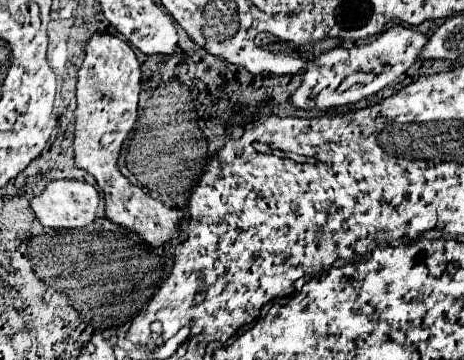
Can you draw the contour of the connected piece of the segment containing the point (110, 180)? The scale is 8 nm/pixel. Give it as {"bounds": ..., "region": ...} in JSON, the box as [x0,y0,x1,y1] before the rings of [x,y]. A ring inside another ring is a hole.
{"bounds":[74,33,182,247],"region":[[[94,33],[86,43],[86,57],[78,69],[76,85],[76,129],[74,129],[74,165],[94,175],[104,191],[106,215],[110,221],[124,225],[142,235],[142,239],[156,247],[176,237],[182,211],[166,207],[162,201],[150,197],[145,190],[132,185],[118,169],[118,155],[124,139],[128,137],[138,109],[140,93],[140,63],[130,45],[112,33]]]}

